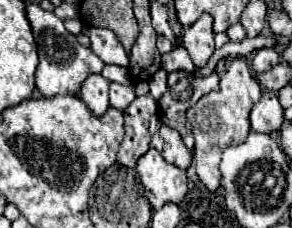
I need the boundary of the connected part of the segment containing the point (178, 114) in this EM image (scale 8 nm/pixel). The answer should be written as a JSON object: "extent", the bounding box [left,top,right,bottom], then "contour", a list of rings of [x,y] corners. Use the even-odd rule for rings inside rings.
{"extent":[158,71,218,149],"contour":[[[174,71],[168,75],[168,91],[158,101],[158,117],[164,125],[176,129],[188,149],[194,147],[194,137],[186,129],[186,109],[194,105],[202,95],[218,89],[218,75],[198,79],[188,71]]]}

